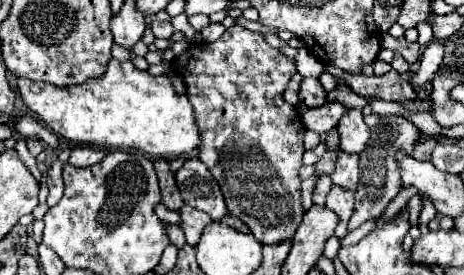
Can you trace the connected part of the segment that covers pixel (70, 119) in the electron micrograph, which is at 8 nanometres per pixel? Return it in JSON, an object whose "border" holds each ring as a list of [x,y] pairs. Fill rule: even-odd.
{"border":[[[110,60],[108,70],[98,80],[88,80],[82,86],[58,88],[48,82],[18,80],[24,104],[50,126],[50,130],[66,140],[102,150],[136,148],[152,158],[186,156],[200,148],[200,130],[192,106],[186,96],[174,92],[168,76],[150,76],[138,70],[130,60]]]}

